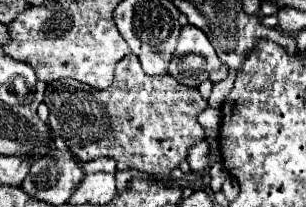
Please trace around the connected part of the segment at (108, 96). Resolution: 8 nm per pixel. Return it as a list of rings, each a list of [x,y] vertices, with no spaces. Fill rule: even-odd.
[[[128,54],[115,68],[114,82],[106,90],[94,90],[76,80],[58,80],[46,86],[44,102],[50,110],[48,124],[50,128],[64,138],[82,162],[90,162],[102,156],[110,156],[118,162],[118,170],[136,168],[140,172],[158,174],[162,180],[168,180],[168,172],[186,160],[186,152],[198,140],[204,140],[204,130],[196,122],[196,116],[208,106],[196,88],[186,88],[178,84],[172,76],[146,76],[138,58]]]

